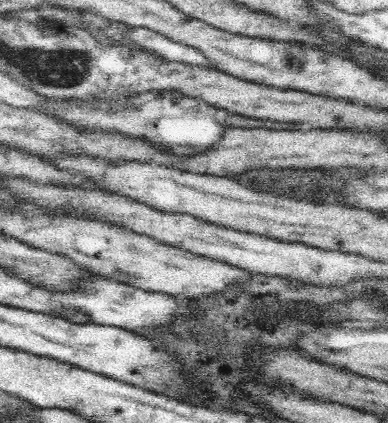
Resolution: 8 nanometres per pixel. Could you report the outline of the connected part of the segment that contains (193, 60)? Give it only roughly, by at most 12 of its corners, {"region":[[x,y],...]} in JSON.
{"region":[[128,27],[130,45],[148,49],[166,61],[208,67],[198,49],[144,27]]}

